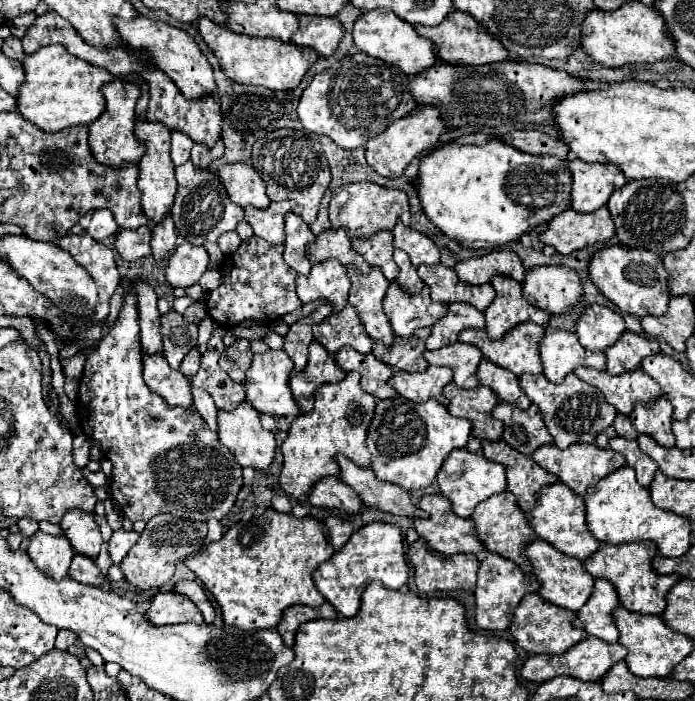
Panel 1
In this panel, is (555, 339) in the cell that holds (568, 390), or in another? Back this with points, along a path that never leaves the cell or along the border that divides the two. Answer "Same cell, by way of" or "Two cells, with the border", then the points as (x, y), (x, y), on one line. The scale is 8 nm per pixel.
Two cells, with the border (543, 374), (550, 382), (560, 385), (568, 374), (574, 373)

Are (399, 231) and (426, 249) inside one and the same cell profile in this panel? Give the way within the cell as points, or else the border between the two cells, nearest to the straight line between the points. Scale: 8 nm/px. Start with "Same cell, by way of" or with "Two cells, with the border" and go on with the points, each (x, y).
Same cell, by way of (413, 250)

